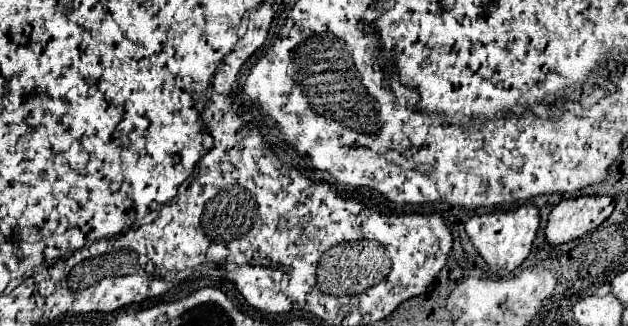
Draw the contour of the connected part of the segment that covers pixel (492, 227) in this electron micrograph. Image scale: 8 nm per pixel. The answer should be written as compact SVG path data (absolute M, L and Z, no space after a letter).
M526 203L526 205L520 205L516 209L508 209L508 211L474 215L466 223L466 233L472 239L478 253L482 255L482 259L486 261L486 265L490 267L490 271L498 277L506 277L514 269L518 269L522 265L522 261L528 257L538 227L540 227L538 207L532 203Z

